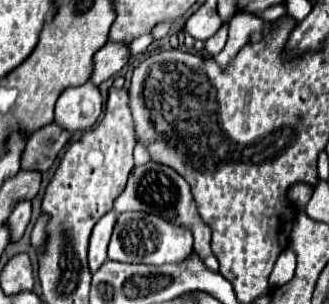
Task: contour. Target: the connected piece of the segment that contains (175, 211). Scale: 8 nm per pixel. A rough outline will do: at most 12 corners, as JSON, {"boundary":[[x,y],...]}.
{"boundary":[[156,162],[136,166],[114,202],[188,228],[194,252],[218,272],[210,228],[188,182]]}

